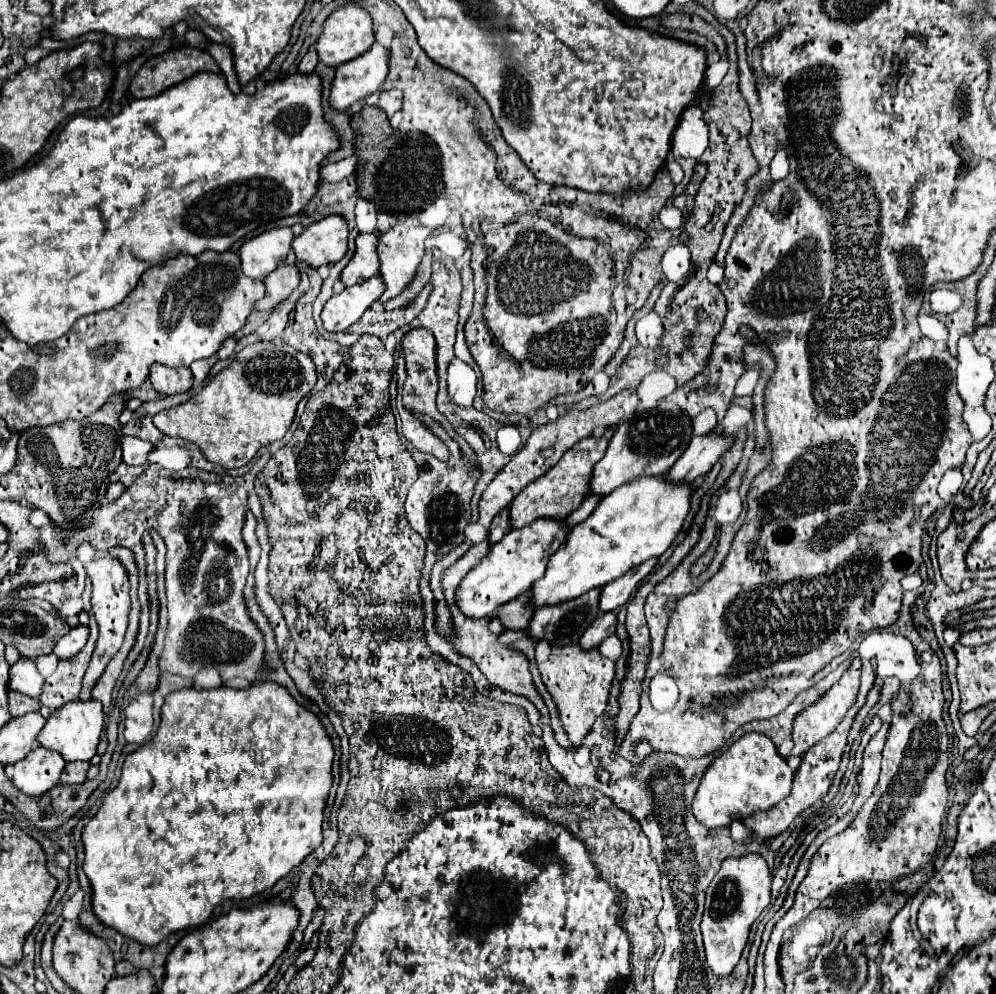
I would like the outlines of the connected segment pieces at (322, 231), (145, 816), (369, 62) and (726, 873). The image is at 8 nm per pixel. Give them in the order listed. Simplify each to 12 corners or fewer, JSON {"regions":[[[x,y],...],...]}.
{"regions":[[[324,217],[294,237],[298,261],[314,269],[348,249],[348,225]],[[276,683],[174,691],[82,831],[154,947],[322,843],[334,747]],[[374,43],[336,69],[328,105],[350,109],[378,93],[388,51]],[[756,855],[726,859],[706,891],[706,963],[728,977],[772,875]]]}

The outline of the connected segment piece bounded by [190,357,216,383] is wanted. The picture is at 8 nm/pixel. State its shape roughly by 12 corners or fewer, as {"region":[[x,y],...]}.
{"region":[[216,357],[200,359],[190,365],[194,381],[202,383],[216,363]]}

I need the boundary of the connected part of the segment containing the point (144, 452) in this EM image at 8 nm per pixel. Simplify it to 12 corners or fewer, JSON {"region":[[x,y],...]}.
{"region":[[126,435],[122,439],[122,461],[146,465],[152,443]]}

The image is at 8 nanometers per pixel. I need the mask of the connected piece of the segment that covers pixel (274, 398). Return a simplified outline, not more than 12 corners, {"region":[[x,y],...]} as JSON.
{"region":[[254,343],[154,425],[224,469],[290,429],[308,355]]}

